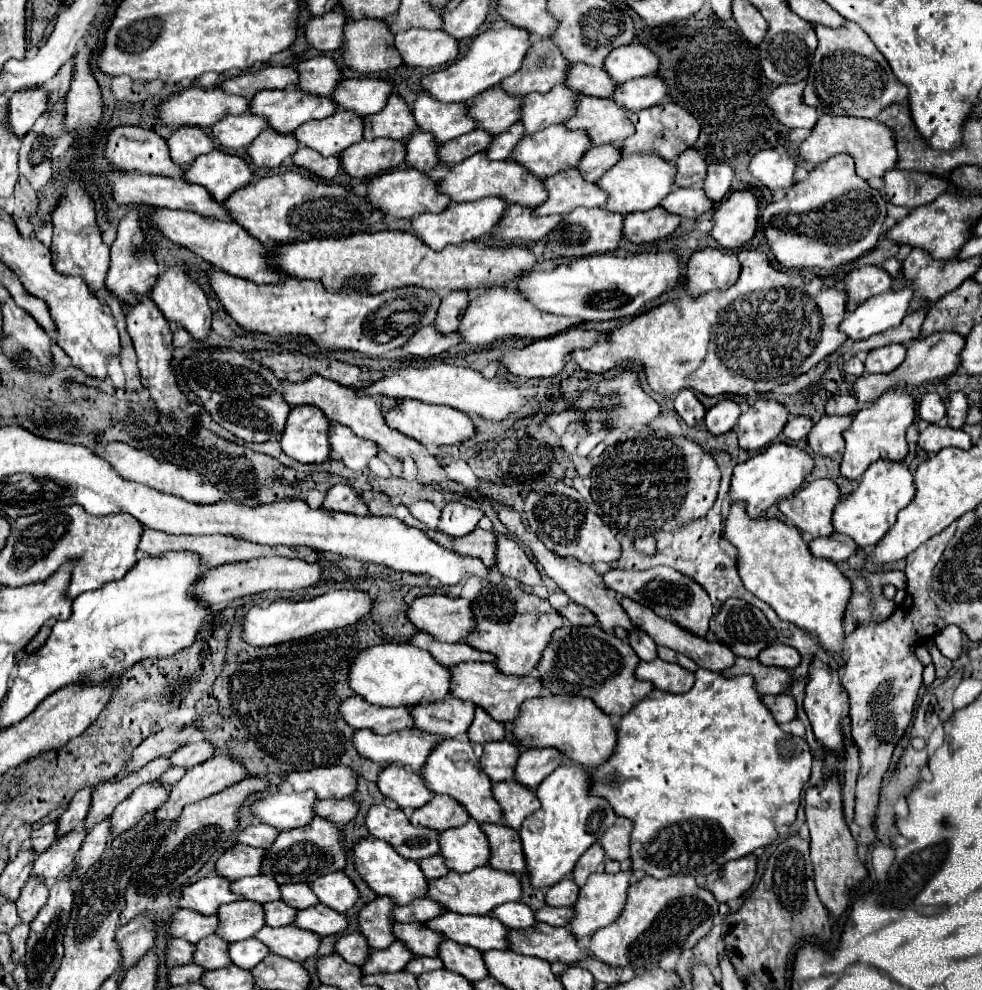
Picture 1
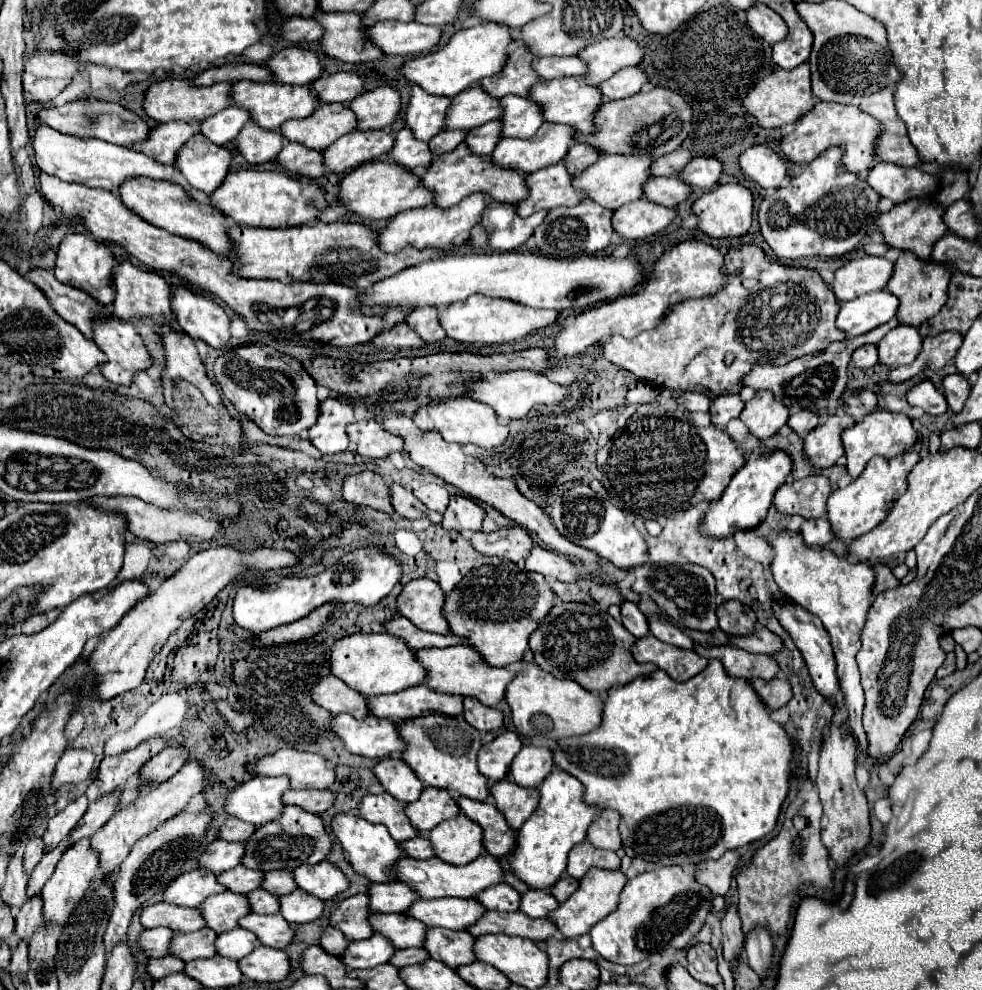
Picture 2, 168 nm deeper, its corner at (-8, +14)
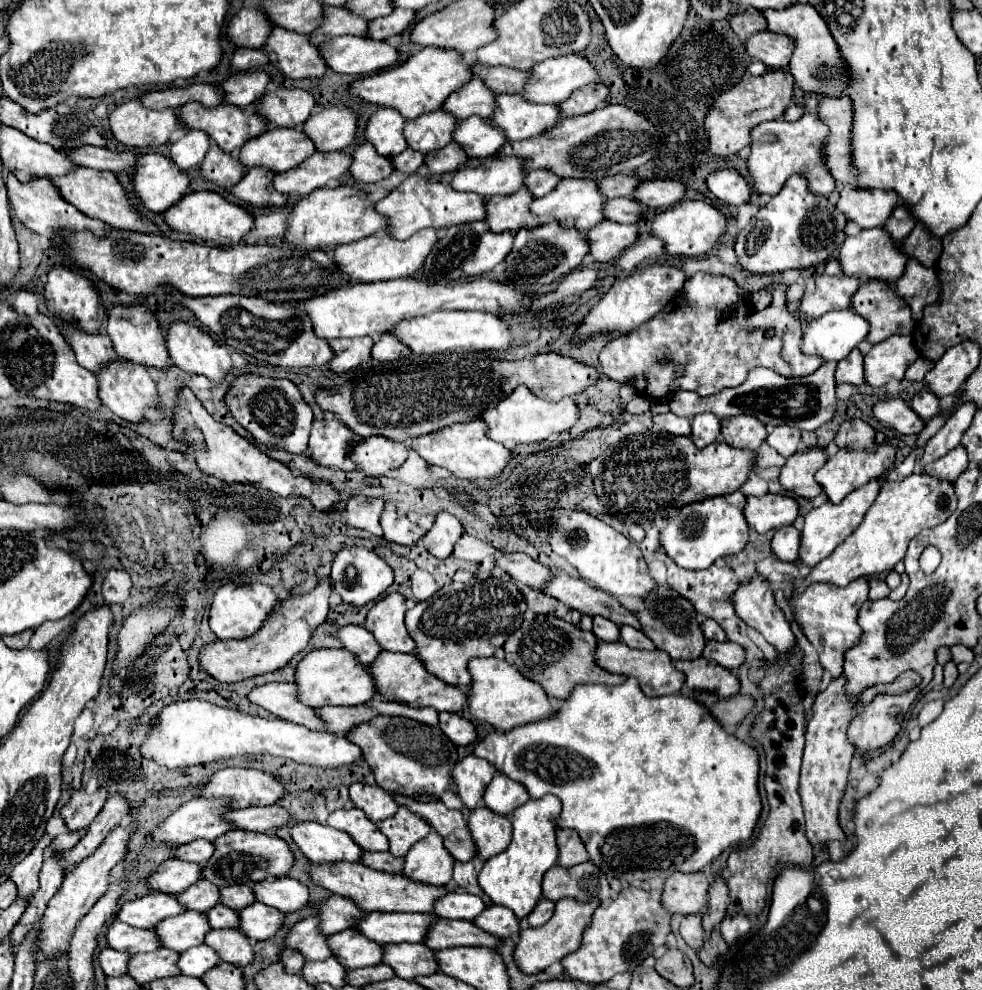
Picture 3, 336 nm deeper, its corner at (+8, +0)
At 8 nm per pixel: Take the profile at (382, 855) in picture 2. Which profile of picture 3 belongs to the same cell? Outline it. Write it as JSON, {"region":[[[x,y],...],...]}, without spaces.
{"region":[[[302,822],[290,830],[294,842],[314,864],[362,862],[364,850],[352,836],[318,822]]]}

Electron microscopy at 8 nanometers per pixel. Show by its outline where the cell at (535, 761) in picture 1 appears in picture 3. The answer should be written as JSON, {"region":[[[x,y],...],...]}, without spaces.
{"region":[[[500,772],[492,778],[490,786],[484,792],[484,804],[486,808],[498,812],[498,814],[512,814],[512,810],[516,810],[518,806],[522,806],[524,802],[528,802],[530,796],[526,792],[526,788],[522,788],[520,782],[512,782],[512,778],[502,776]]]}

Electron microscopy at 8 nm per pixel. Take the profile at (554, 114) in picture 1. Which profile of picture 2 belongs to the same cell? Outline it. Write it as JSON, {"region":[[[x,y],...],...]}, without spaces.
{"region":[[[508,96],[500,100],[502,104],[502,136],[510,138],[532,138],[536,130],[542,126],[540,106],[534,104],[530,98],[522,96]]]}

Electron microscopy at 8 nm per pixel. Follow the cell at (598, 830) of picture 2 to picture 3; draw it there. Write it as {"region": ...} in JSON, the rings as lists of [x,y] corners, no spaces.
{"region":[[[568,828],[558,830],[558,848],[560,848],[558,864],[564,866],[564,868],[572,868],[576,864],[582,864],[582,862],[590,860],[586,844],[576,834],[576,830],[568,830]]]}

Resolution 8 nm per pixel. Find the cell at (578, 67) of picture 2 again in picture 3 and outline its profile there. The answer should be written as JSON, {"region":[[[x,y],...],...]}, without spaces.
{"region":[[[474,66],[472,72],[474,76],[480,76],[498,94],[520,94],[530,78],[530,74],[524,70],[512,70],[504,66],[490,66],[486,70]]]}

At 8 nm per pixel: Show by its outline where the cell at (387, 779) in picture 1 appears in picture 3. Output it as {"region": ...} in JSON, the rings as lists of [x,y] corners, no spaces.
{"region":[[[350,784],[350,798],[356,808],[362,808],[372,822],[382,822],[396,814],[398,804],[390,792],[384,792],[378,784]]]}

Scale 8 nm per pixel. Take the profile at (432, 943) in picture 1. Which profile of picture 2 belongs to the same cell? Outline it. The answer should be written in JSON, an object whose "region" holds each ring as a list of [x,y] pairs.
{"region":[[[370,914],[368,918],[374,932],[382,934],[398,948],[420,948],[426,936],[426,926],[404,914]]]}

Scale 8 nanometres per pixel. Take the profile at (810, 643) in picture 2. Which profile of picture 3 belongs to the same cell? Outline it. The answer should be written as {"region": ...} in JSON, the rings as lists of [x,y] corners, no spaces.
{"region":[[[762,576],[750,584],[742,584],[732,596],[736,614],[754,630],[758,630],[780,654],[790,654],[796,648],[796,636],[774,602],[774,594]]]}

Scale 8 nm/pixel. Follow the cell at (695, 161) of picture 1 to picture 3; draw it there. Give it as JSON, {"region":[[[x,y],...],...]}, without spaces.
{"region":[[[620,174],[620,176],[610,176],[604,182],[600,182],[600,190],[604,190],[606,198],[632,196],[632,192],[640,184],[642,184],[642,180],[636,174]]]}

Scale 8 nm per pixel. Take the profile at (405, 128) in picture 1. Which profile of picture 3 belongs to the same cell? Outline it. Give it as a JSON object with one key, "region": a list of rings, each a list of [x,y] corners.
{"region":[[[328,106],[314,112],[306,120],[304,130],[308,132],[308,136],[312,136],[316,150],[344,150],[356,138],[358,114],[346,106]]]}

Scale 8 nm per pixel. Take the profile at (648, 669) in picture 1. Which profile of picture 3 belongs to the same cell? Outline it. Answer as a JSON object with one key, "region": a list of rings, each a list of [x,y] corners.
{"region":[[[598,640],[598,652],[596,652],[596,662],[608,670],[608,672],[614,672],[614,674],[624,674],[624,676],[634,676],[638,682],[640,682],[640,688],[646,696],[666,696],[666,694],[676,694],[682,690],[686,678],[680,670],[674,668],[674,662],[672,658],[662,652],[662,650],[654,650],[654,652],[648,652],[648,650],[634,650],[634,648],[628,648],[624,642],[600,642]]]}

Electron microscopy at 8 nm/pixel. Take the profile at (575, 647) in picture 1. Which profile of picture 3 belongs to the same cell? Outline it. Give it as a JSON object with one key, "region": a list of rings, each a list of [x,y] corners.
{"region":[[[538,614],[532,620],[524,620],[522,628],[518,628],[504,644],[504,652],[506,652],[506,662],[510,666],[522,672],[522,676],[526,676],[528,680],[538,682],[550,698],[562,702],[580,684],[616,686],[626,680],[624,676],[610,674],[596,664],[594,660],[596,644],[598,644],[596,636],[592,632],[580,630],[572,622],[566,622],[556,616]]]}

